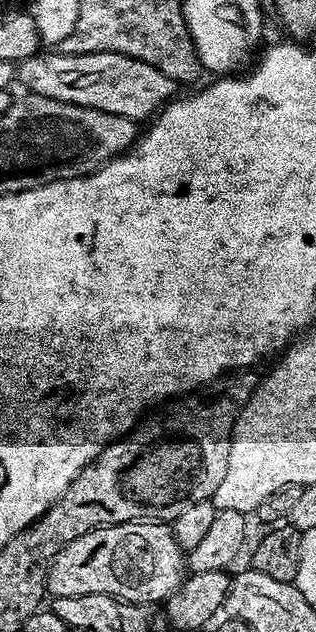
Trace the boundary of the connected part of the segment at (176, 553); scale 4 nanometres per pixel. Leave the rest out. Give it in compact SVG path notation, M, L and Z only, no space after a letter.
M140 522L137 524L111 524L107 528L94 528L91 532L86 532L84 536L77 537L73 542L66 544L61 551L53 558L53 562L47 571L46 591L52 597L56 596L72 596L73 594L109 594L115 596L119 600L128 600L134 604L146 604L155 606L155 603L166 601L167 597L172 596L179 589L179 585L185 579L185 571L183 572L183 559L185 553L180 548L175 535L171 533L170 527L163 522Z

